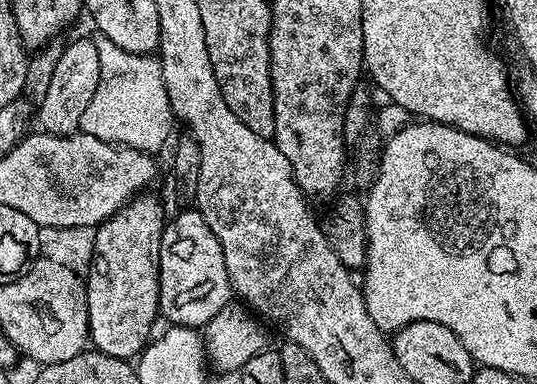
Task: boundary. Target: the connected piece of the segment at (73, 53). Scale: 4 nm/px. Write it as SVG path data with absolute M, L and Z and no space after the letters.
M93 39L67 43L60 54L60 62L56 62L52 82L40 97L39 104L42 105L39 108L37 105L37 127L53 136L71 136L73 132L79 131L80 118L84 118L84 110L88 110L92 94L96 94L96 86L100 86L100 54L96 54Z

